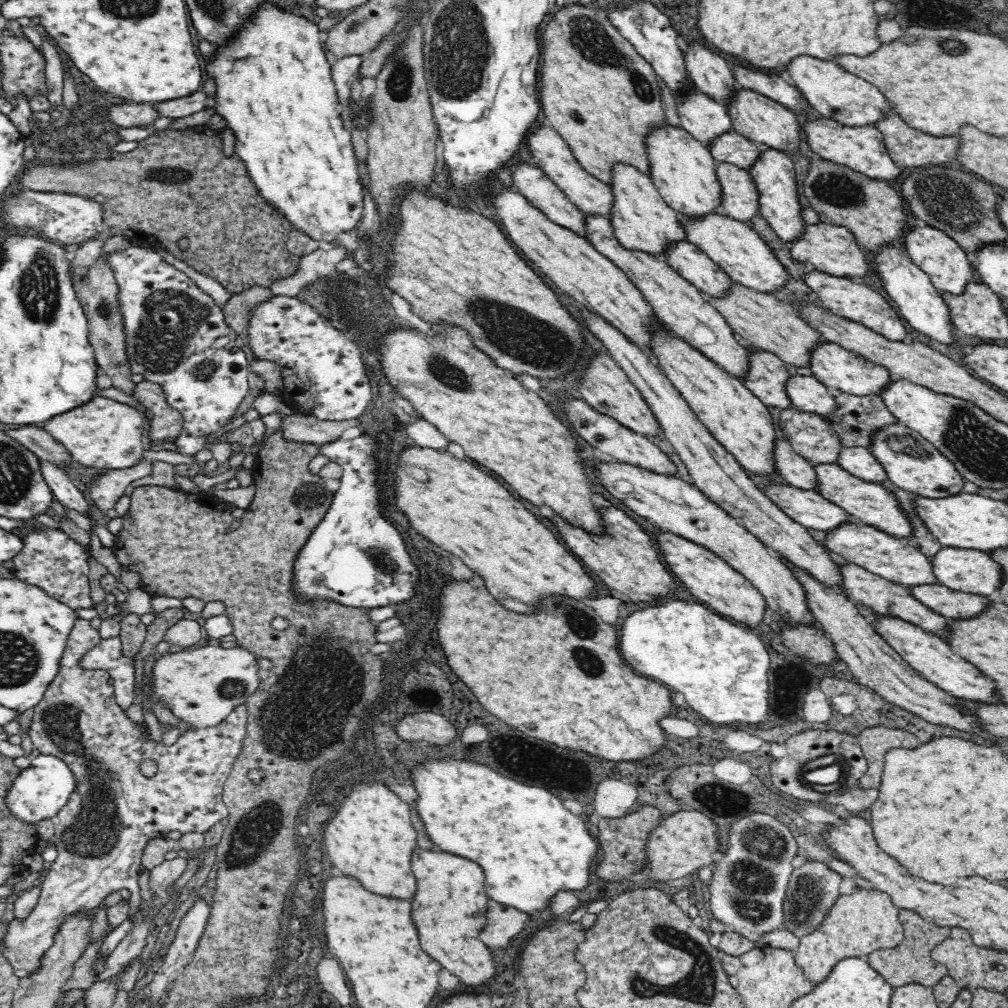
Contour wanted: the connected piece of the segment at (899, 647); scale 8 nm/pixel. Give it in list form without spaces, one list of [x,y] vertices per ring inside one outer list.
[[[876,615],[871,625],[874,630],[886,639],[886,642],[922,677],[930,681],[942,691],[952,694],[954,698],[976,702],[996,702],[994,700],[994,682],[980,674],[969,661],[962,660],[961,656],[950,648],[946,640],[940,636],[899,619],[886,615]]]

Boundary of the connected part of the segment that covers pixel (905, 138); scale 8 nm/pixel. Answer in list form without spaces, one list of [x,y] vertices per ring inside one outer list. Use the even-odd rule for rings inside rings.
[[[895,111],[889,112],[879,120],[875,127],[883,135],[885,148],[892,157],[892,160],[898,167],[926,167],[928,165],[941,165],[946,162],[957,162],[957,152],[959,151],[959,137],[950,136],[932,136],[925,132],[912,128]]]

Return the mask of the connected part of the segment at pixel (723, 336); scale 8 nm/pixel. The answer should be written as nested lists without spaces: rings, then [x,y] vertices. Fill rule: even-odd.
[[[586,216],[586,239],[614,265],[617,265],[644,295],[655,315],[674,335],[740,380],[749,367],[749,351],[722,316],[692,283],[678,275],[664,259],[642,251],[625,249],[614,237],[609,218]]]

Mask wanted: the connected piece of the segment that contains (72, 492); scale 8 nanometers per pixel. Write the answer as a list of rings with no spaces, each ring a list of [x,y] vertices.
[[[41,461],[40,473],[50,487],[52,494],[64,507],[76,510],[85,516],[90,512],[90,506],[82,492],[72,484],[67,472],[50,461]]]

